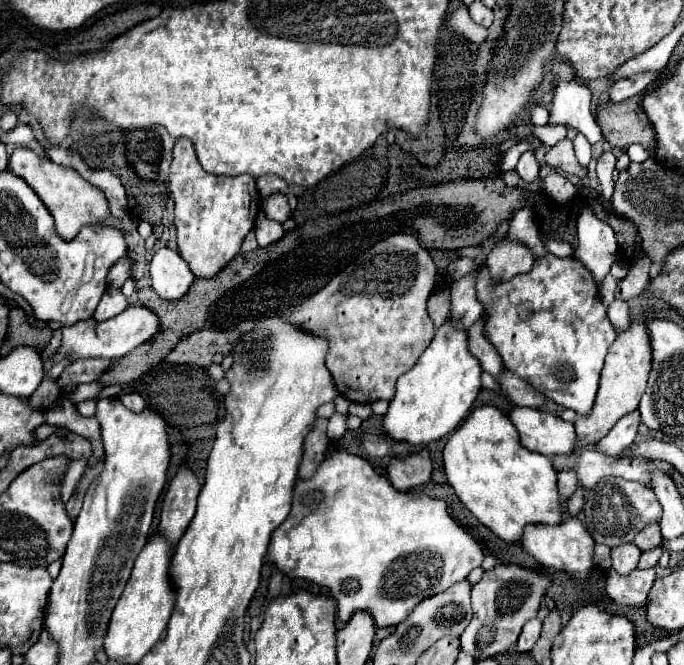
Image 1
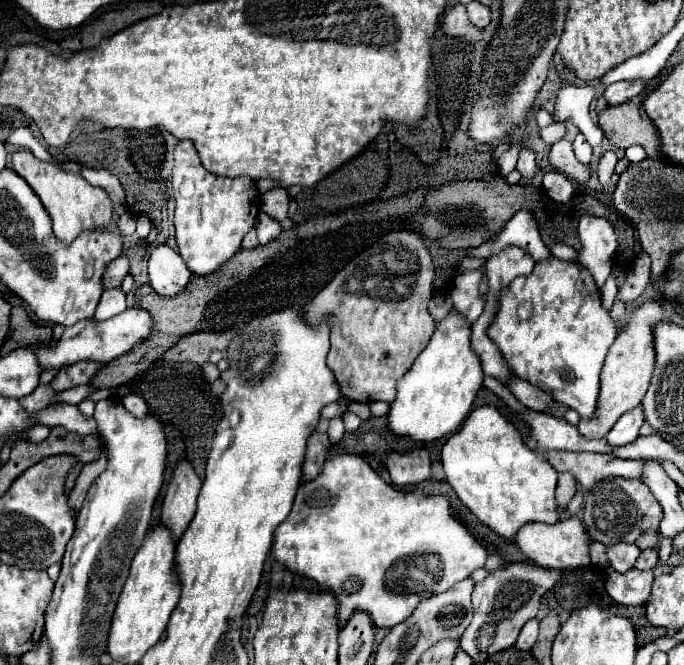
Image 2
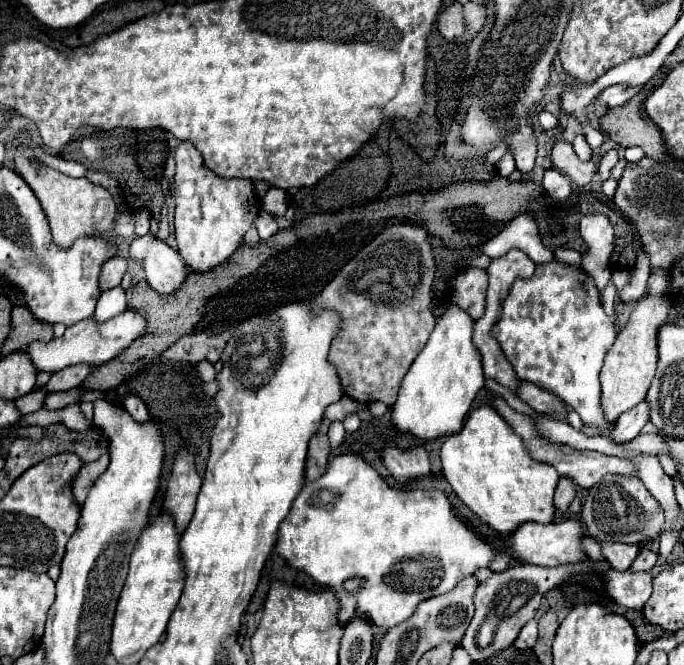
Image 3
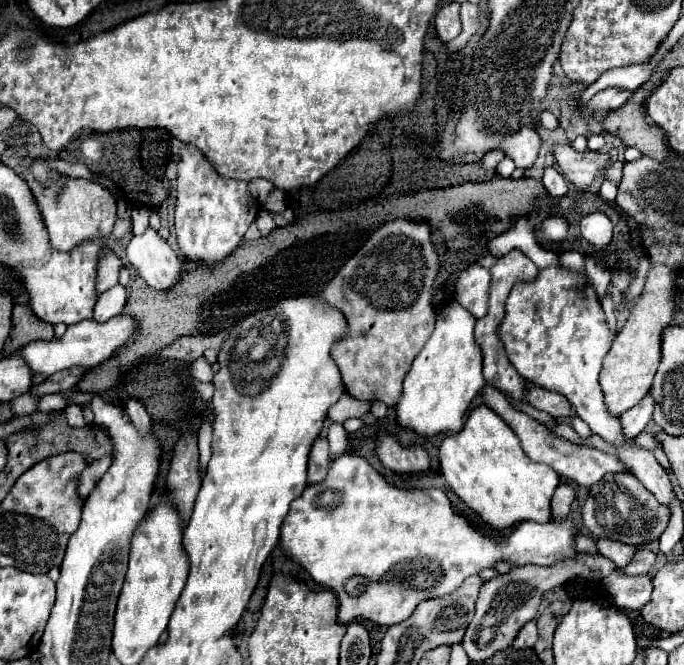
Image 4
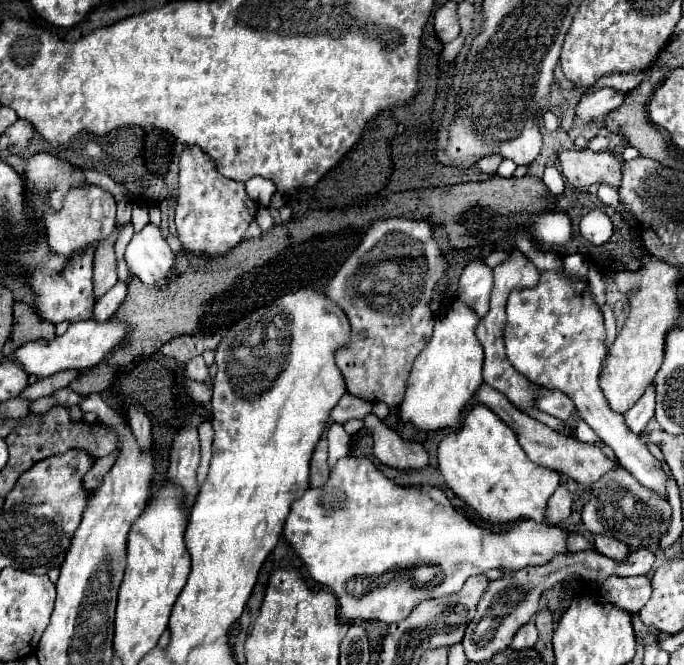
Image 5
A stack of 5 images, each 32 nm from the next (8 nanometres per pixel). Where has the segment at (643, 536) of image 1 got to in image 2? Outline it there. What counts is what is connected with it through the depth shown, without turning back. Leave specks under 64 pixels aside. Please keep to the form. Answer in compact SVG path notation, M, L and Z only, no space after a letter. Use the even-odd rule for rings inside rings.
M650 530L650 532L642 532L640 534L640 538L636 540L636 546L640 546L642 550L646 550L646 548L658 546L658 542L660 542L660 532L658 530Z

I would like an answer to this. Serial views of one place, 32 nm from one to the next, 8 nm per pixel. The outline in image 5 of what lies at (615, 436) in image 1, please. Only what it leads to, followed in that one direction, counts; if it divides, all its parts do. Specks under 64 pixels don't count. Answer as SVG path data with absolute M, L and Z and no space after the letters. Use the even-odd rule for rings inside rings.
M648 386L648 390L644 392L644 396L628 412L624 412L624 422L628 424L628 430L632 434L644 432L648 420L654 416L654 404L656 404L654 386Z

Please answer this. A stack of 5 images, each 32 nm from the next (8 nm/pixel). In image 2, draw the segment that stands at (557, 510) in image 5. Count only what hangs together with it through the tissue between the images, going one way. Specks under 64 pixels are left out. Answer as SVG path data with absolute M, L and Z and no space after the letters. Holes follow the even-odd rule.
M560 474L558 476L558 490L556 490L556 500L558 500L558 506L566 506L570 502L570 498L576 494L578 490L578 482L572 474Z

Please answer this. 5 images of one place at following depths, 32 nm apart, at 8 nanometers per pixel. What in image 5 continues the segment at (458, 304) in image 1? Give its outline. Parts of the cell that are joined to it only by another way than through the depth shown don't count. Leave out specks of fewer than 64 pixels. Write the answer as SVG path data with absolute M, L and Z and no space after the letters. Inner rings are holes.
M472 260L458 282L458 298L470 306L480 318L488 312L490 292L492 292L492 268L484 266L482 260Z

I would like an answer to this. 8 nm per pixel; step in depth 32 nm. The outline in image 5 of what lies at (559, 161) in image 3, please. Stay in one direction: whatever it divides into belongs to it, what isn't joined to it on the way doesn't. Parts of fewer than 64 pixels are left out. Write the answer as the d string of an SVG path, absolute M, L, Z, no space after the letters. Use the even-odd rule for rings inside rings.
M558 150L558 160L562 174L576 188L586 188L594 182L620 186L622 162L610 152L592 152L592 150Z

